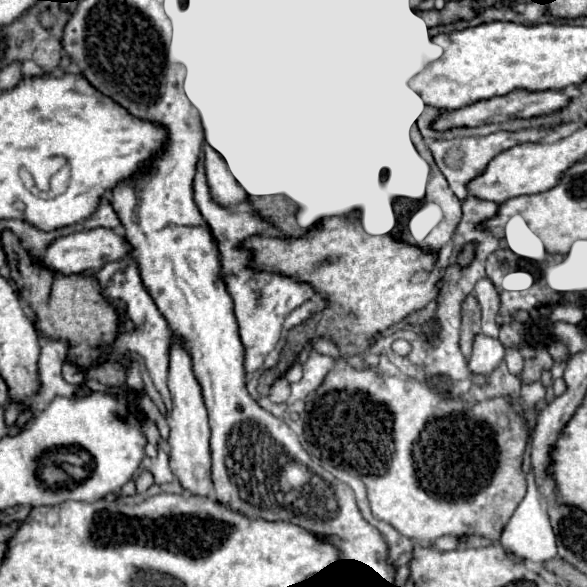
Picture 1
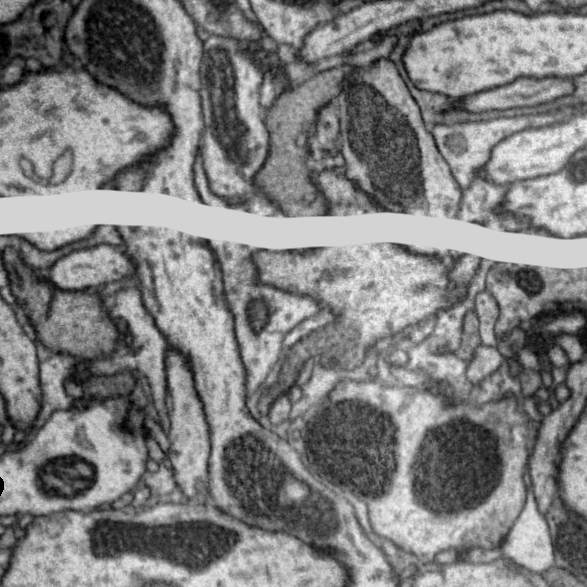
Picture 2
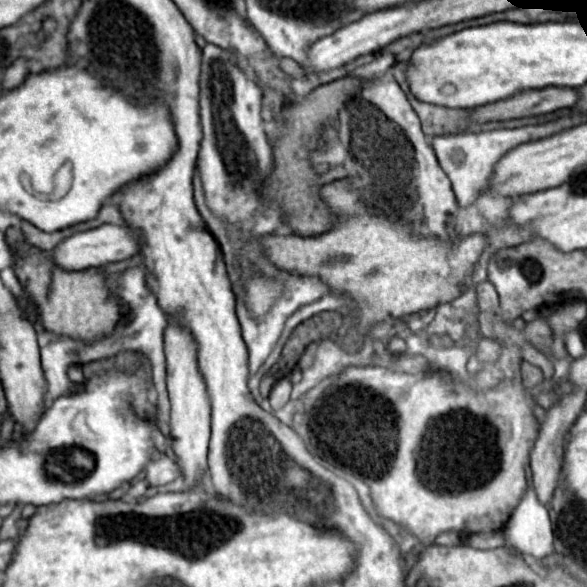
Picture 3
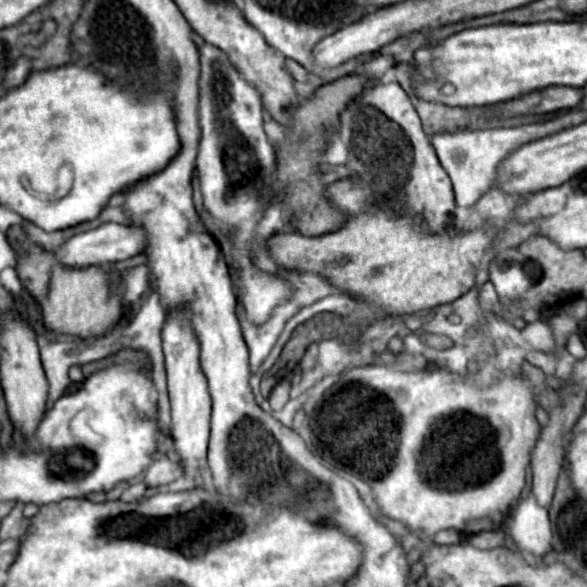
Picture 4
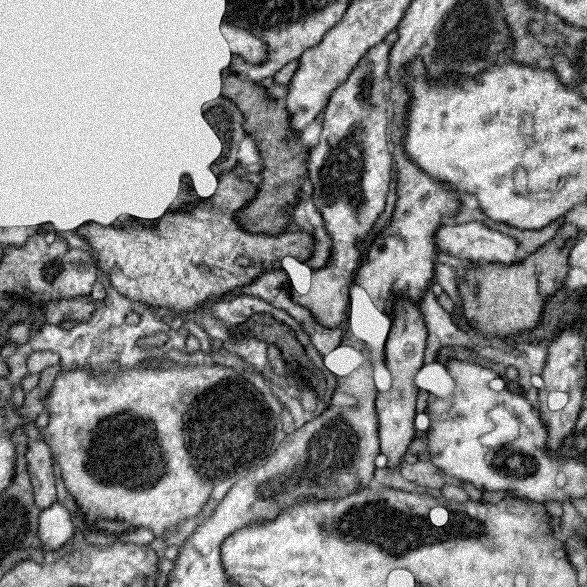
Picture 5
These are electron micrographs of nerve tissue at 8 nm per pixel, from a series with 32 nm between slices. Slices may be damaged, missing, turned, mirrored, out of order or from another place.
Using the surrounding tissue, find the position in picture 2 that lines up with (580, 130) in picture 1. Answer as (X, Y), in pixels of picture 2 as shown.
(581, 118)

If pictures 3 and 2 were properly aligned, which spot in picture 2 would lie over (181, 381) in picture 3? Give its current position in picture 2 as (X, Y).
(180, 399)

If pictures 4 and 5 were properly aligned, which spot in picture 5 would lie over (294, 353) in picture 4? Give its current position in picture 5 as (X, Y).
(292, 353)

